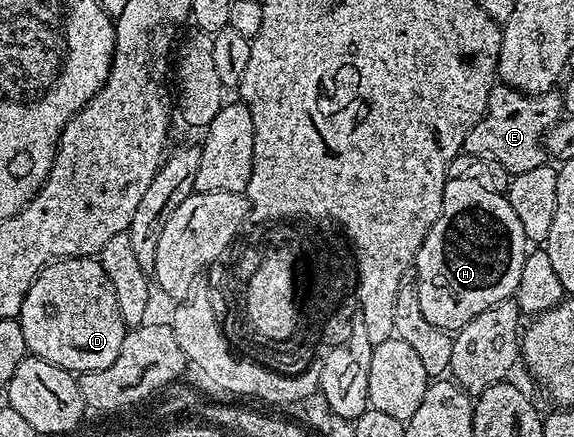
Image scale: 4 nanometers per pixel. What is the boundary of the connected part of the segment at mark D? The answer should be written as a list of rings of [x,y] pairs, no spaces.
[[[70,278],[50,298],[46,311],[34,322],[34,327],[28,330],[28,346],[34,350],[43,362],[50,362],[62,370],[68,370],[75,376],[82,374],[102,374],[110,370],[122,358],[122,349],[126,346],[128,327],[122,318],[120,304],[110,279],[99,278]]]

